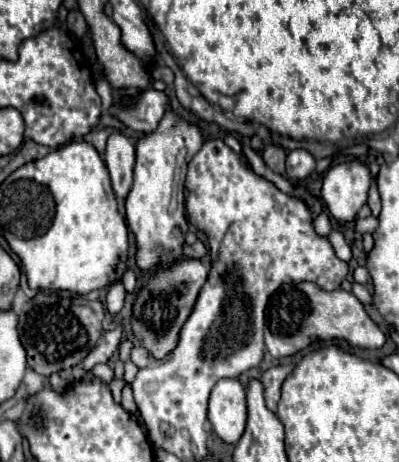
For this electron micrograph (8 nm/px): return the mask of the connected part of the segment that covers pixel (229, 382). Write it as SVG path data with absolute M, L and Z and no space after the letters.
M224 377L210 393L208 419L226 443L238 443L246 427L246 387L238 377Z

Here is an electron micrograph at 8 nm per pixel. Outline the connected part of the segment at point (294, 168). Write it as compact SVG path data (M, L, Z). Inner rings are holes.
M294 149L286 157L286 177L288 179L304 179L316 167L316 159L306 149Z

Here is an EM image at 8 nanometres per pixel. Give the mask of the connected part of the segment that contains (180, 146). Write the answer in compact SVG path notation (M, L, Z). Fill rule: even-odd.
M168 109L156 131L136 141L136 165L132 189L126 195L126 219L136 235L136 263L142 271L164 263L164 259L182 257L182 243L188 231L184 209L184 177L192 155L204 145L204 131Z

